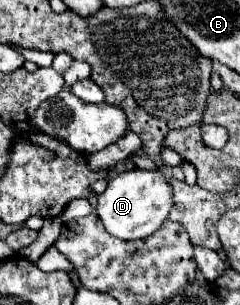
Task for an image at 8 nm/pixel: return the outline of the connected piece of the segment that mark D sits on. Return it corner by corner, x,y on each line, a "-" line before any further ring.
129,169
115,175
107,189
97,199
95,213
105,223
105,229
119,239
143,239
159,229
159,225
167,219
173,209
173,187
165,179
165,175
157,171
145,169

